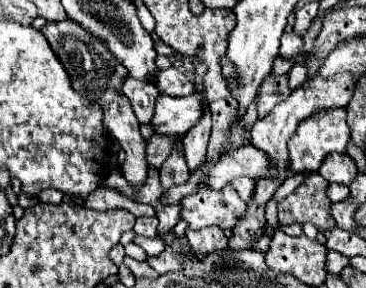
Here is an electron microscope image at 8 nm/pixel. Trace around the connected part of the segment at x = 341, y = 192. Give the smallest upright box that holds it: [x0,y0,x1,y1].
[326,184,350,202]

